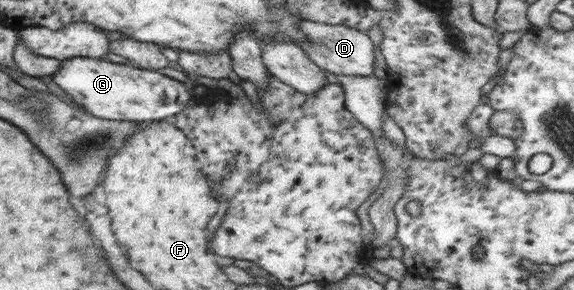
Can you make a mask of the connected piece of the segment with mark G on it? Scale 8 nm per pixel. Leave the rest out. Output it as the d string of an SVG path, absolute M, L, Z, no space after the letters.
M85 56L64 59L58 72L52 74L52 80L88 114L104 120L138 123L168 120L168 116L183 111L192 100L192 95L181 82L152 69L113 64L106 59Z

